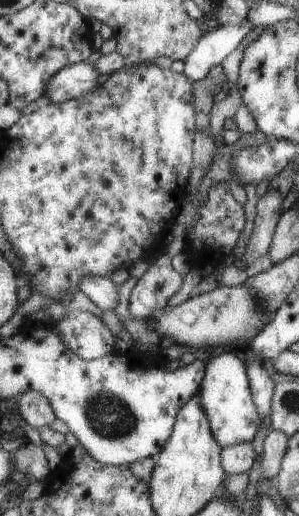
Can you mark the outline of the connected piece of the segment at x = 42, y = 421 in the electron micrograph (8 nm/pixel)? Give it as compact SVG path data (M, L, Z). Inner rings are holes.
M25 392L18 399L20 400L19 413L21 413L22 419L29 426L39 430L51 425L57 419L51 401L40 392Z

